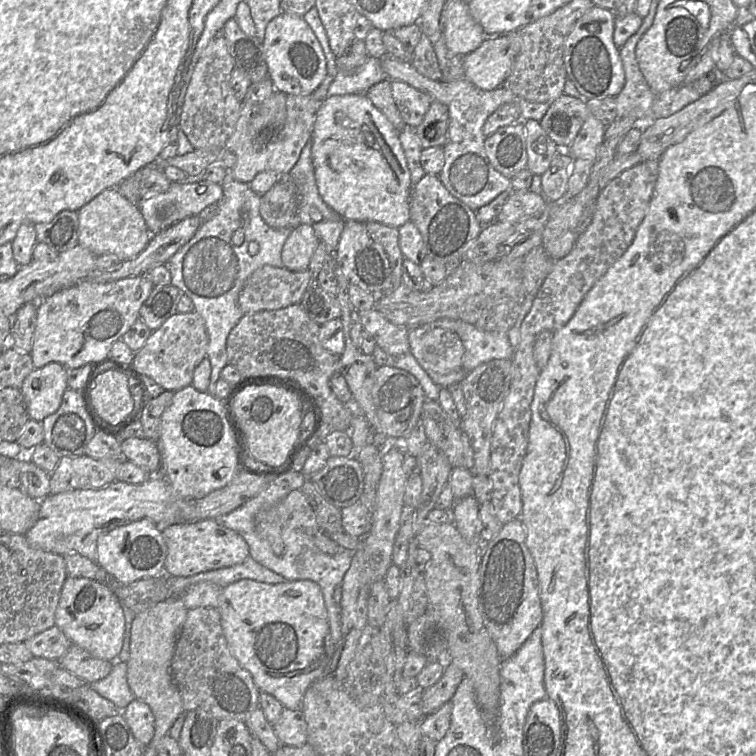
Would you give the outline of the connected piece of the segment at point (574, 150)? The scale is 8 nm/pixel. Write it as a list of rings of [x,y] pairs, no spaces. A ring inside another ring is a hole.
[[[589,115],[568,152],[574,159],[595,160],[598,148],[604,138],[605,129],[606,126],[601,121]]]

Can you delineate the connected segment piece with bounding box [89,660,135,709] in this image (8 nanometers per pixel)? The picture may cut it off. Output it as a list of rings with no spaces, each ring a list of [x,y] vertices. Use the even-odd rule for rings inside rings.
[[[116,660],[106,677],[89,684],[99,695],[120,709],[125,709],[135,699],[127,681],[127,662]]]

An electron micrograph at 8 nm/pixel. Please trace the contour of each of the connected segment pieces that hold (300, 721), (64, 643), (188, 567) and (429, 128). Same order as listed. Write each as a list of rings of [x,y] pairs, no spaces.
[[[284,707],[273,729],[281,745],[302,746],[307,742],[307,723],[301,710]]]
[[[52,626],[24,641],[34,657],[60,660],[72,645],[65,634]]]
[[[219,519],[177,522],[160,526],[167,555],[164,574],[188,577],[195,574],[230,567],[242,563],[249,556],[249,546],[236,531],[225,527]]]
[[[433,101],[421,124],[414,128],[422,148],[443,148],[447,139],[448,124],[448,106]]]

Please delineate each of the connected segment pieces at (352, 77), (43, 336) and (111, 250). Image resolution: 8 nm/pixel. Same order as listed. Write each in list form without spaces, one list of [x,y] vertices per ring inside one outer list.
[[[368,57],[366,62],[352,72],[338,71],[327,91],[327,97],[346,94],[365,94],[373,85],[386,80],[381,66],[382,58]]]
[[[145,275],[106,283],[83,280],[39,300],[30,352],[34,368],[55,362],[67,369],[76,369],[109,355],[113,343],[139,318],[140,308],[153,287]]]
[[[116,188],[106,189],[77,211],[78,244],[96,256],[115,254],[121,261],[137,257],[148,245],[151,233],[137,205],[130,203]]]

